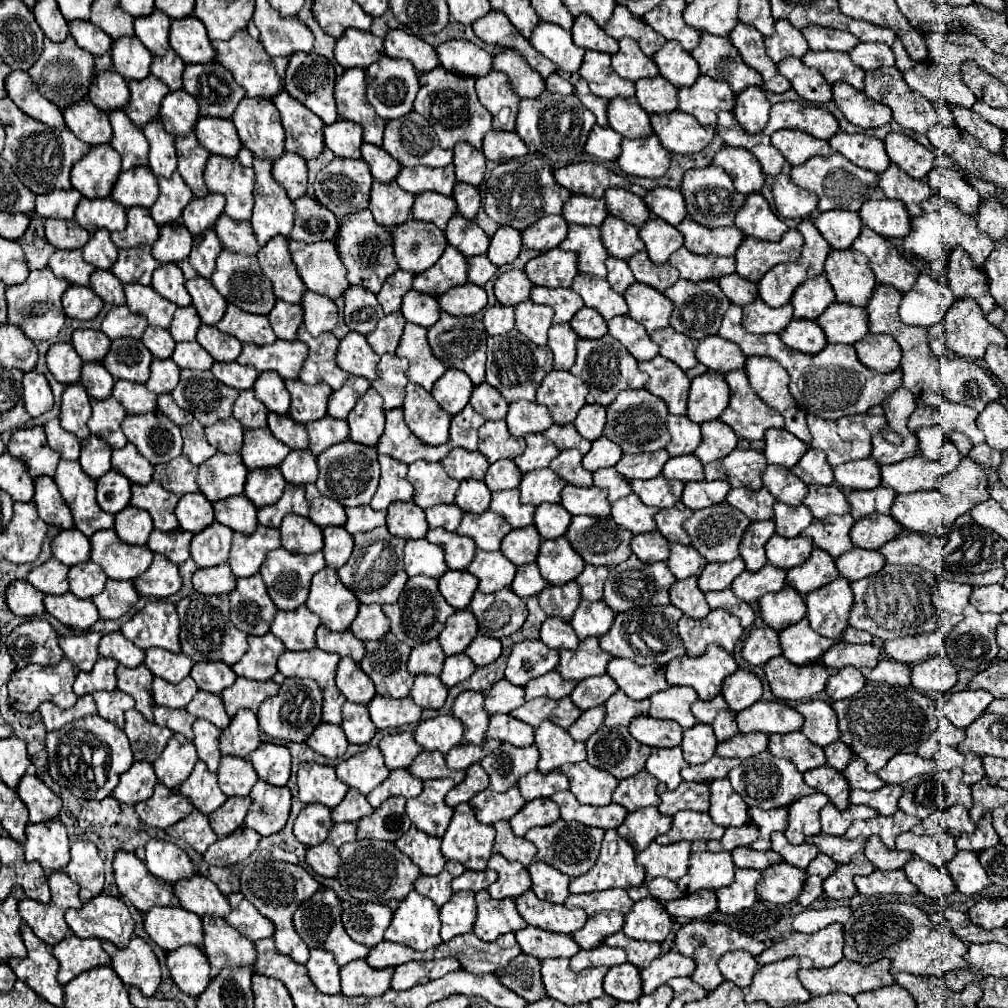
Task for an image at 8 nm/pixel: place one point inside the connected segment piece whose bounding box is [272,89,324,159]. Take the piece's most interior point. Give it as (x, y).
(304, 137)

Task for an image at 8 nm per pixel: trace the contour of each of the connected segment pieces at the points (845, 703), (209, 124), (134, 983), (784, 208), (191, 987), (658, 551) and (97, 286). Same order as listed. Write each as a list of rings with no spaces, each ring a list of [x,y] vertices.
[[[866,683],[856,695],[834,701],[832,707],[838,715],[840,741],[868,763],[870,773],[880,771],[898,753],[916,753],[920,743],[924,743],[938,725],[936,701],[918,693],[914,687]]]
[[[198,117],[194,133],[204,149],[212,155],[222,157],[236,157],[242,143],[236,133],[236,127],[230,119],[204,119]]]
[[[134,937],[122,949],[110,941],[102,941],[102,947],[126,987],[138,987],[146,997],[156,993],[160,985],[160,963],[144,939]]]
[[[786,163],[786,167],[782,169],[782,173],[776,177],[772,185],[774,205],[776,205],[776,211],[786,219],[804,219],[816,209],[818,199],[810,191],[804,191],[794,183],[790,183],[788,169],[790,165]]]
[[[184,945],[168,953],[166,965],[174,983],[192,997],[198,997],[210,981],[210,963],[206,955],[192,945]]]
[[[652,531],[652,533],[640,533],[634,535],[632,543],[630,543],[634,555],[644,561],[644,563],[654,563],[654,561],[666,561],[670,555],[668,549],[668,541],[660,535],[660,531]]]
[[[96,269],[96,271],[92,273],[92,279],[90,279],[90,289],[92,289],[104,303],[110,303],[110,305],[124,305],[124,303],[126,303],[122,283],[120,283],[110,271],[100,271],[100,269]]]

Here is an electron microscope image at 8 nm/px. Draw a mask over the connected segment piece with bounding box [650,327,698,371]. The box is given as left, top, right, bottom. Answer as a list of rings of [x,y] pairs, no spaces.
[[[664,327],[664,329],[652,331],[650,337],[652,337],[652,341],[656,341],[660,345],[660,355],[674,361],[680,369],[688,371],[698,365],[698,359],[694,357],[698,341],[690,339],[688,335],[680,335],[676,331],[672,331],[672,327]]]

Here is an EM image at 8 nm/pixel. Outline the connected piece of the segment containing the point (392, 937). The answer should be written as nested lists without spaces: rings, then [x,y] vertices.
[[[410,891],[394,911],[384,939],[412,947],[416,951],[438,947],[442,943],[438,907],[428,897]]]

